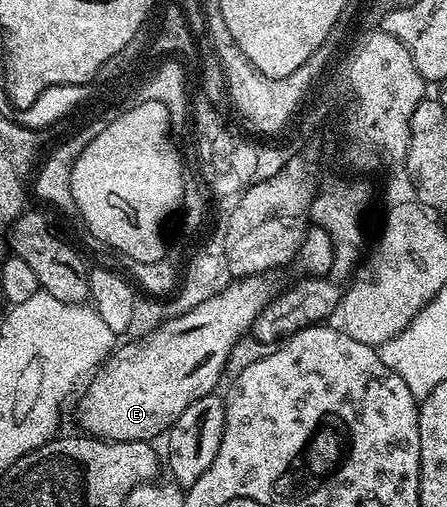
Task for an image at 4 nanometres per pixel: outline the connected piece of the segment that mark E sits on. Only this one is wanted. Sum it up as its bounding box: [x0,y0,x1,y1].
[79,274,273,442]

